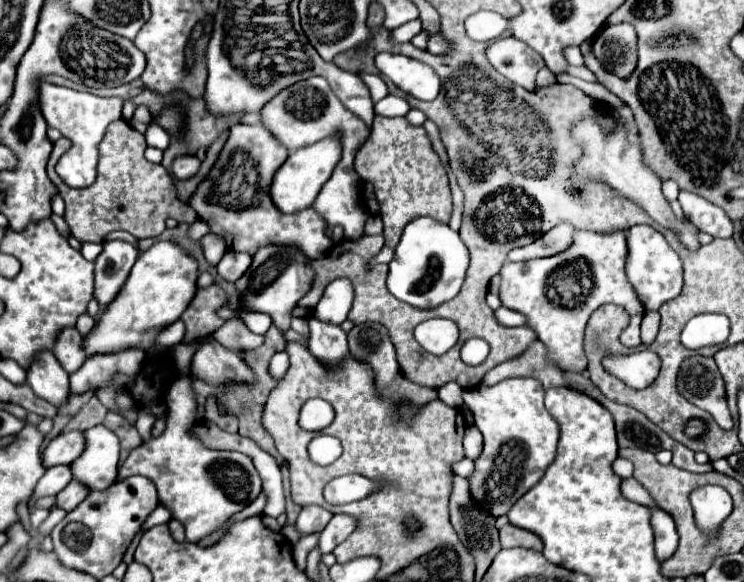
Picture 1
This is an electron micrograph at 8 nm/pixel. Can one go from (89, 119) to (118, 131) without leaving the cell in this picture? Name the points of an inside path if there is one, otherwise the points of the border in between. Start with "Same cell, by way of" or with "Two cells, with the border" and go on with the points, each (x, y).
Two cells, with the border (95, 181), (98, 168), (99, 144), (101, 143), (101, 140), (103, 140), (107, 128), (113, 122), (123, 119)

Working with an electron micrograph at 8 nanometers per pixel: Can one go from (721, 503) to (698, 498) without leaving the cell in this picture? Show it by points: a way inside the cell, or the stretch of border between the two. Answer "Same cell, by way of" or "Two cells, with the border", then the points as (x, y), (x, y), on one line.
Same cell, by way of (708, 504)

